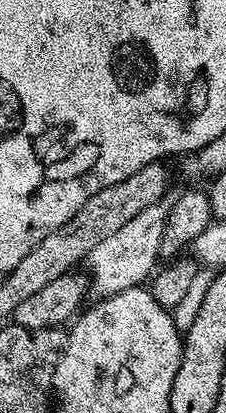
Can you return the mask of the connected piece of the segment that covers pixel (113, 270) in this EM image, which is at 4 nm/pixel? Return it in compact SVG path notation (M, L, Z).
M166 196L153 203L153 207L145 207L141 215L129 219L125 227L121 227L113 235L108 235L102 243L93 247L93 251L89 251L85 269L96 298L112 297L126 289L142 286L156 272L161 261L161 235L165 235L165 223L169 219L172 204L172 198Z

